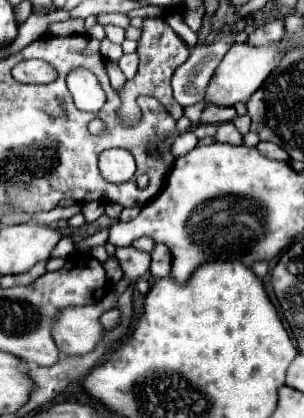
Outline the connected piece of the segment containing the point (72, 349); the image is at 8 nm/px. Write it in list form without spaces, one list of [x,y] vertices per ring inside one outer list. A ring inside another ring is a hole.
[[[126,279],[120,280],[115,284],[116,292],[110,292],[94,306],[72,306],[70,310],[64,310],[62,318],[54,324],[54,340],[58,350],[66,356],[84,356],[92,352],[106,334],[100,324],[100,316],[116,306],[118,296],[129,284]]]

